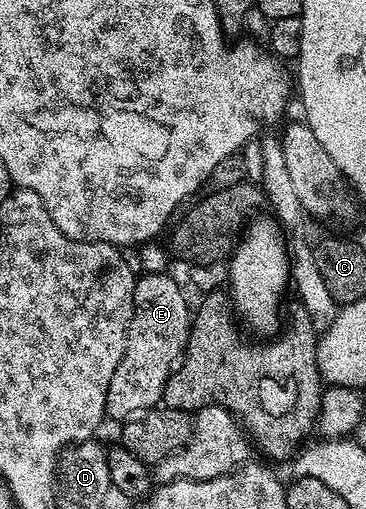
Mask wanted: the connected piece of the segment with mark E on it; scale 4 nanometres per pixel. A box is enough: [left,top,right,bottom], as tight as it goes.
[106,273,192,421]

